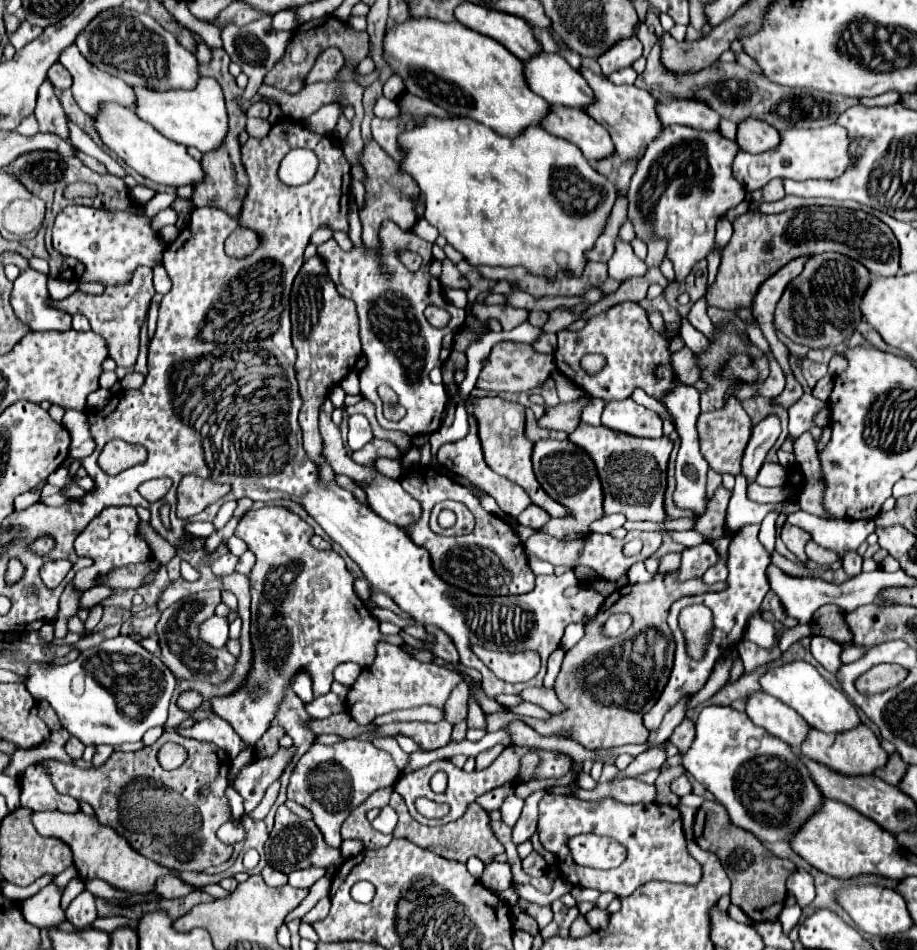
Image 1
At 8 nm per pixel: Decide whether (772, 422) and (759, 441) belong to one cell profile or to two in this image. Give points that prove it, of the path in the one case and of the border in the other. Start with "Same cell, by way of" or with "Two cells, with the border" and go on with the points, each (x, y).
Same cell, by way of (766, 432)

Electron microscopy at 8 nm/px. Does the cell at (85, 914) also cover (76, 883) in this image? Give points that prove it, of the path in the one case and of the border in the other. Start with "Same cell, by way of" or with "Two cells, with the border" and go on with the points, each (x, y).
Two cells, with the border (66, 912), (70, 902), (78, 894), (85, 891)

